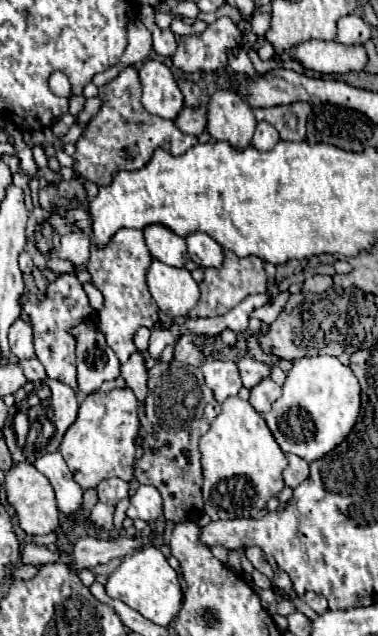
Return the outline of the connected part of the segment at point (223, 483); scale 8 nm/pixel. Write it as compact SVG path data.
M230 397L222 403L220 415L212 421L210 431L200 439L202 469L204 469L204 513L212 519L256 517L270 497L276 497L282 487L282 471L288 463L262 413L248 401Z

